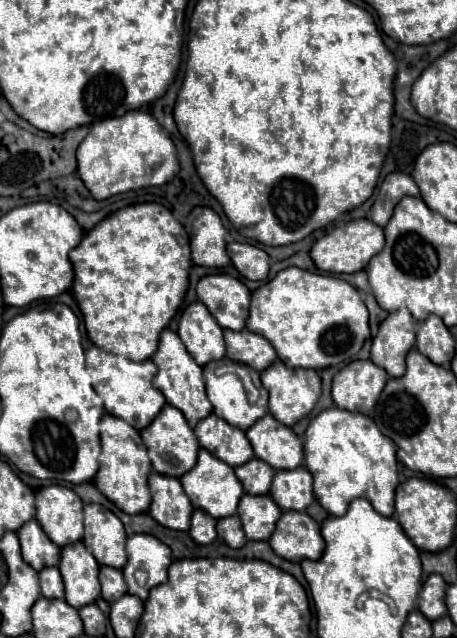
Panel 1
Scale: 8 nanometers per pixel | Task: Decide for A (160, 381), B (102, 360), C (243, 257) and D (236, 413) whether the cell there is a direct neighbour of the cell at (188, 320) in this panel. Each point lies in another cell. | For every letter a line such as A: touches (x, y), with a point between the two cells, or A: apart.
A: touches (187, 350)
B: apart
C: apart
D: touches (213, 360)

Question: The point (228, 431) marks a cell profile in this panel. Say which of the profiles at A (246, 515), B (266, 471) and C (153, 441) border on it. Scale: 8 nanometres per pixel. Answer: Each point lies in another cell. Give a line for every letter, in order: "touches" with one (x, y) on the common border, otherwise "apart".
A: apart
B: touches (245, 462)
C: touches (197, 437)

